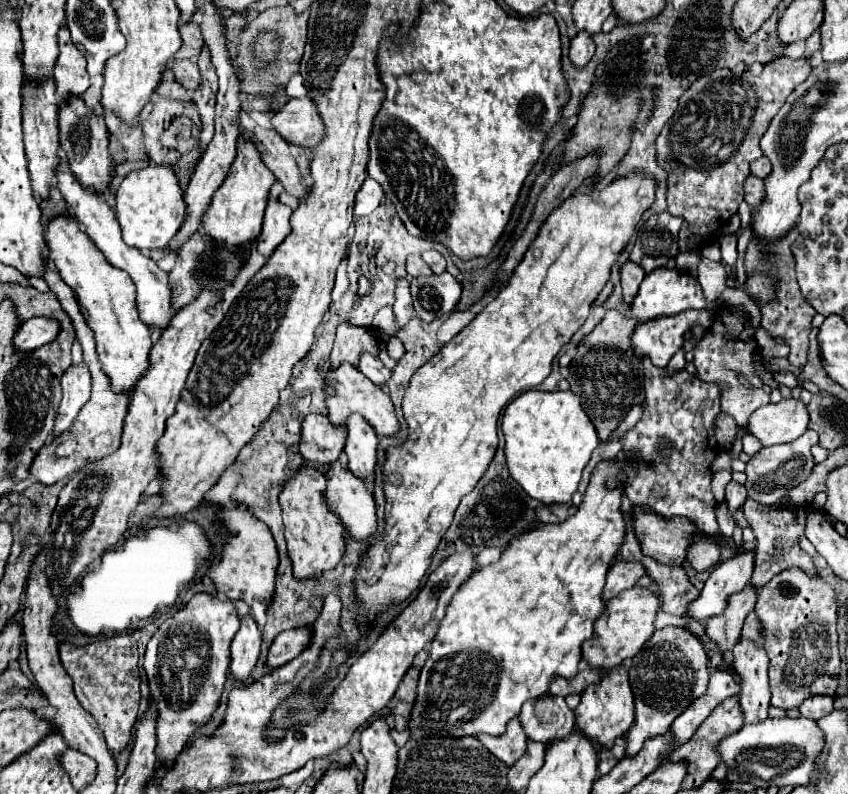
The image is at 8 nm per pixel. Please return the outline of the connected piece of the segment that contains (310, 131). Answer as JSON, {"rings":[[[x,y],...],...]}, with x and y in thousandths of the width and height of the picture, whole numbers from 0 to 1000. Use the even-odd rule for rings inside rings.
{"rings":[[[343,123],[322,149],[322,161],[338,176],[355,181],[360,186],[371,184],[371,179],[381,176],[381,151],[376,149],[376,139],[371,139],[371,128],[367,123]]]}

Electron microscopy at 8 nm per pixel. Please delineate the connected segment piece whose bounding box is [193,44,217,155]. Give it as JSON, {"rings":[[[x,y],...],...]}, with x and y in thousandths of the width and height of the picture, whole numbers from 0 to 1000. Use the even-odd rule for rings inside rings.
{"rings":[[[242,55],[237,60],[232,81],[235,81],[235,88],[239,93],[239,108],[228,118],[228,123],[230,123],[230,128],[235,134],[237,146],[238,164],[235,178],[237,194],[239,195],[252,170],[254,118],[256,118],[256,93],[254,93],[254,86],[249,81],[249,68],[246,68]]]}

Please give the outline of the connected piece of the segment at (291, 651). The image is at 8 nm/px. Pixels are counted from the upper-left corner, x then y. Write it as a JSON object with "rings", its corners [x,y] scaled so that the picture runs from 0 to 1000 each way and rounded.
{"rings":[[[355,788],[355,791],[329,798],[320,811],[315,836],[320,841],[338,836],[362,816],[362,809],[367,809],[367,788]]]}

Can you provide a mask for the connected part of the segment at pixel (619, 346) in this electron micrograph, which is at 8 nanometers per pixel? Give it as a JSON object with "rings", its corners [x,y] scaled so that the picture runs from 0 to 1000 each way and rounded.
{"rings":[[[718,390],[706,411],[697,421],[692,421],[683,436],[680,446],[671,461],[671,484],[673,494],[685,501],[688,516],[702,531],[704,547],[709,554],[728,539],[728,534],[739,524],[744,511],[758,506],[758,453],[749,448],[744,436],[744,421],[749,416],[749,406],[742,398],[735,398],[728,390]]]}

